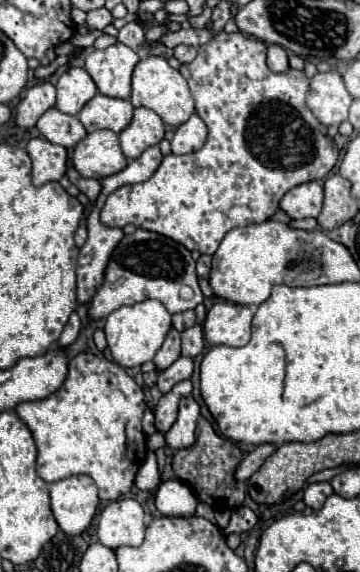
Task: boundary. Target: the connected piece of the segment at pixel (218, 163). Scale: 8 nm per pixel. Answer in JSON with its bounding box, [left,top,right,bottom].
[101,30,339,256]

